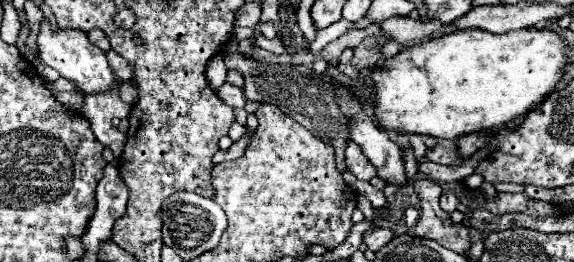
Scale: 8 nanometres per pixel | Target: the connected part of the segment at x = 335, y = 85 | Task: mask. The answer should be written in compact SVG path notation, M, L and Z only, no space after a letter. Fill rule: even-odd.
M224 53L224 63L228 69L236 69L242 73L242 77L244 77L242 89L246 93L246 99L260 101L260 103L272 103L272 105L276 103L286 115L290 115L294 121L304 125L308 131L312 131L324 143L332 145L336 151L336 167L342 173L342 169L346 167L344 165L344 149L346 149L346 143L350 141L348 135L350 135L350 121L352 119L340 111L336 91L340 87L344 87L352 93L352 97L360 103L362 109L374 109L374 101L376 101L374 81L372 81L374 67L362 69L358 73L358 79L352 79L334 65L328 65L328 69L318 75L312 67L306 67L306 65L292 65L292 63L268 65L262 61L248 59L240 53ZM252 69L256 73L252 73Z

